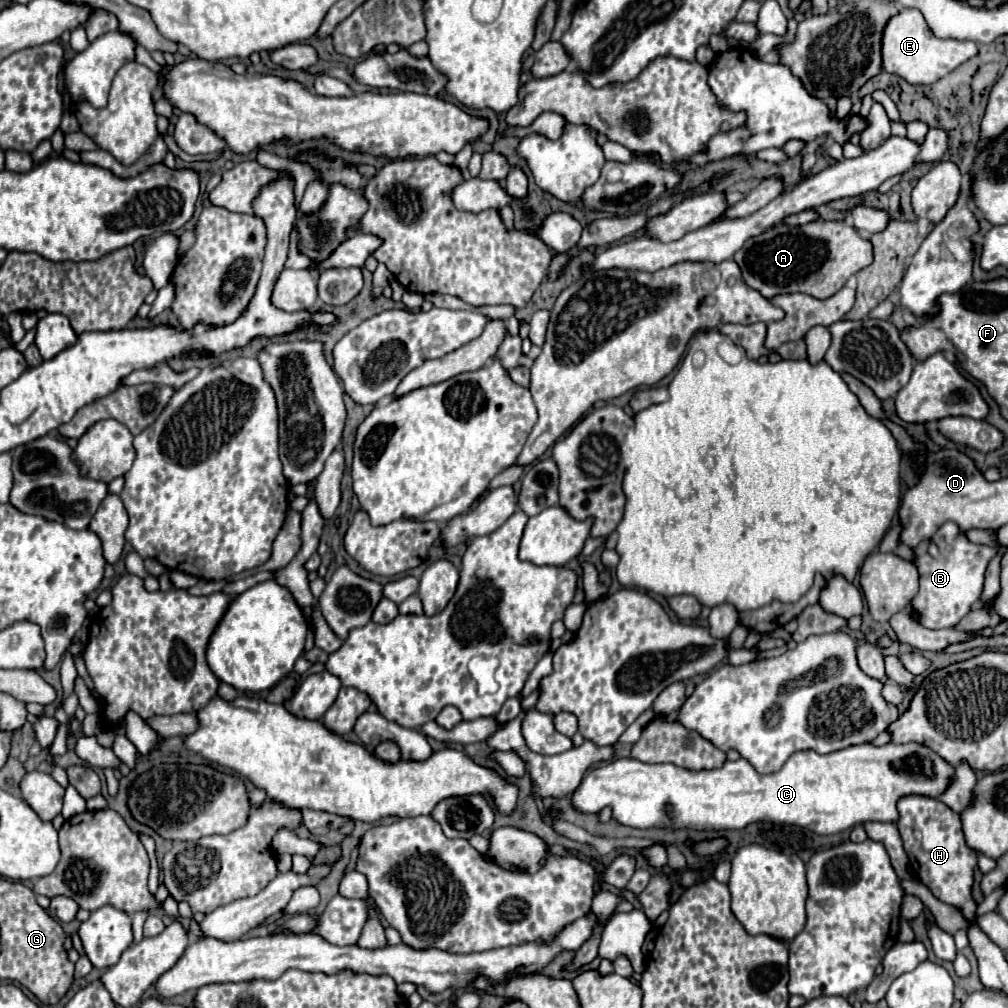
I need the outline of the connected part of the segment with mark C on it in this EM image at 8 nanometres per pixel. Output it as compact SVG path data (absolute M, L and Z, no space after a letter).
M908 742L908 744L886 744L886 746L874 746L874 744L860 744L860 746L852 746L852 748L844 748L840 752L830 752L830 754L818 754L818 752L812 752L812 750L804 750L804 752L796 752L792 754L786 764L778 770L778 772L772 772L772 774L758 774L744 758L738 758L734 762L726 760L722 768L714 768L714 770L688 770L688 768L680 768L680 766L674 766L674 764L646 764L646 762L640 762L640 760L634 760L634 758L612 758L608 762L602 762L600 766L592 768L586 772L586 776L582 778L582 782L578 784L578 788L574 790L572 794L572 806L574 810L582 812L582 814L600 814L606 806L612 808L612 818L618 820L620 824L624 826L632 826L632 828L690 828L690 830L740 830L740 828L746 828L748 824L752 822L772 822L772 824L782 824L782 826L800 826L800 828L808 828L816 834L822 834L822 836L828 836L828 834L838 834L846 828L852 828L856 824L862 824L862 822L870 822L870 820L876 820L876 822L896 822L896 800L902 798L902 796L908 796L908 794L922 794L922 796L932 796L936 798L940 792L944 792L944 784L948 784L948 772L952 772L952 766L940 758L932 748L924 746L924 744L916 744L916 742Z

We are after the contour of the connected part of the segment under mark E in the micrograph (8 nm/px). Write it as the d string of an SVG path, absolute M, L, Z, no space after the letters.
M904 8L898 16L888 22L884 28L884 70L904 78L912 86L928 86L950 74L960 64L968 62L970 58L978 56L978 46L972 42L958 42L958 40L940 40L928 28L920 10Z

